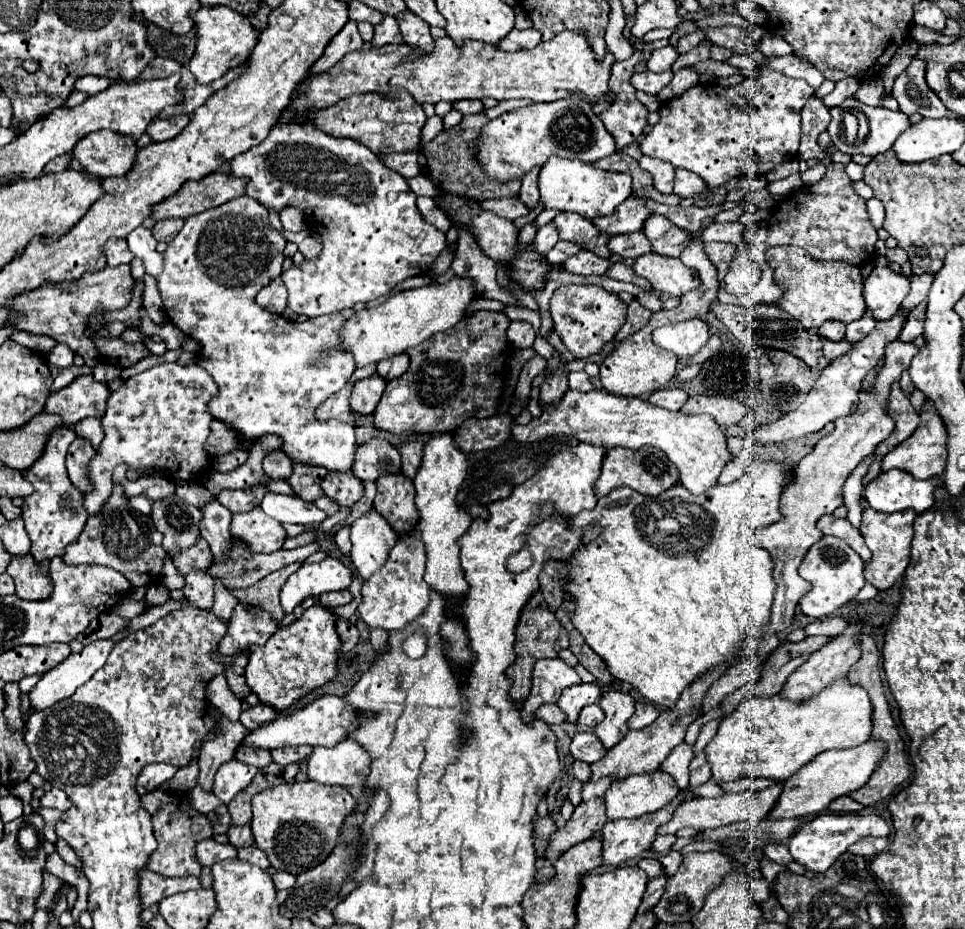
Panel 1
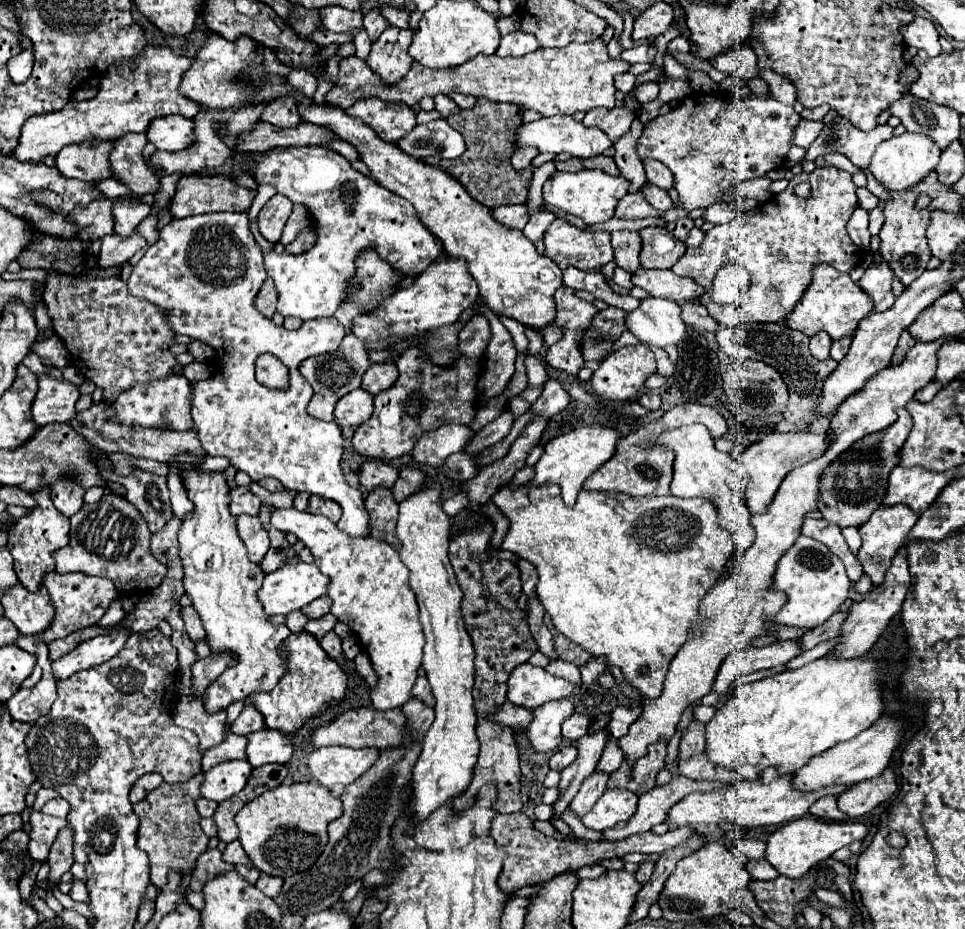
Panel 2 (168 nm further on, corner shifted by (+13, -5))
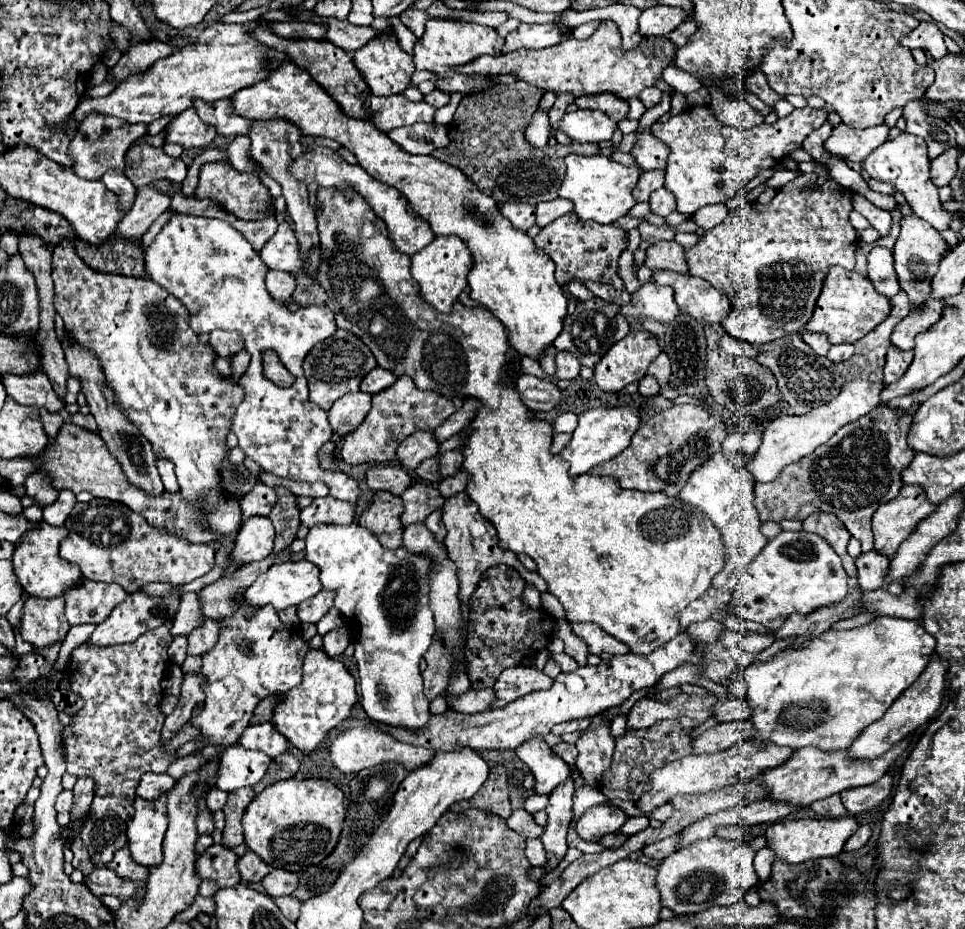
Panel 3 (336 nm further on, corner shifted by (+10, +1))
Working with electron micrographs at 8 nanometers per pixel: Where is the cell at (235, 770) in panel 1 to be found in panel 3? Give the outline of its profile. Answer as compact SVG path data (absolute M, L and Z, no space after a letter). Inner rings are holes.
M241 745L229 747L219 763L219 777L215 787L221 791L235 791L239 787L253 787L265 775L271 759L261 751L249 751Z

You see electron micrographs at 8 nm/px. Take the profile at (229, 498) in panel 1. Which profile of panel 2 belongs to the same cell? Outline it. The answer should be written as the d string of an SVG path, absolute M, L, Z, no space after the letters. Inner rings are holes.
M234 487L230 491L230 513L232 515L258 515L260 513L260 501L258 497L246 489L246 487Z

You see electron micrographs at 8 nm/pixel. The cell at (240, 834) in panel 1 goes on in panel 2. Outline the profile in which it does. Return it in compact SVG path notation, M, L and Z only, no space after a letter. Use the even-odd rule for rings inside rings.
M236 839L236 841L230 841L230 843L226 845L226 849L224 849L224 853L222 853L222 859L224 859L226 863L232 863L232 865L238 865L238 863L242 863L242 865L252 865L238 839Z

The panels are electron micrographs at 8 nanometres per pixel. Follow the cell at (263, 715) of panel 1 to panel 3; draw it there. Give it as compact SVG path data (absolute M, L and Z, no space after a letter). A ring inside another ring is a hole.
M273 695L273 697L265 697L265 699L257 705L251 723L265 723L265 721L271 721L271 719L273 719L275 705L277 705L277 695Z

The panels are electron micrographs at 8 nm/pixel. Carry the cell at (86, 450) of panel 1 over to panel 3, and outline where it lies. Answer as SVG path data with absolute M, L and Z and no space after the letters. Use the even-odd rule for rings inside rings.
M61 491L59 499L55 503L43 507L43 521L49 525L55 525L55 527L63 525L75 503L77 501L75 501L75 495L71 491Z

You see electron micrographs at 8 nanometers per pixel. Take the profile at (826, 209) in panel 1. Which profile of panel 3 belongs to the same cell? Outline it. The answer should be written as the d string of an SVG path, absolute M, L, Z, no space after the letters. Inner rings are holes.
M803 173L781 187L773 201L769 201L767 205L741 205L739 209L731 211L731 225L721 223L705 231L699 243L685 251L689 273L721 289L721 293L725 293L733 303L733 313L729 313L729 317L721 321L721 325L735 339L741 339L749 345L765 345L779 337L801 333L815 311L815 303L819 299L829 267L855 267L855 249L859 241L857 231L849 223L849 213L853 209L851 191L841 189L841 185L837 185L831 177L815 191L807 191L811 185L815 185L815 175Z

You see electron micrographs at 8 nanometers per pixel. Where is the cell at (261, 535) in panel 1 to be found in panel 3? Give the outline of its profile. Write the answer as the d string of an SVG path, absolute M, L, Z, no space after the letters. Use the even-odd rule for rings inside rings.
M253 517L251 521L243 523L229 559L237 567L261 561L273 551L273 537L273 523L267 517Z

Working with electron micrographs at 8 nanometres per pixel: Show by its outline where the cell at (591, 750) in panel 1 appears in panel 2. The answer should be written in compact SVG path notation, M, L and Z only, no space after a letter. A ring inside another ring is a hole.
M566 745L566 747L558 749L550 759L550 769L562 771L564 767L568 767L576 759L576 755L578 755L578 749L574 745Z

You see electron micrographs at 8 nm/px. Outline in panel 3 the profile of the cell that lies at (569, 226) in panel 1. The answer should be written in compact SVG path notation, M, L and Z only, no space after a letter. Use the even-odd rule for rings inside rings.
M575 213L563 215L541 229L541 233L533 239L537 251L543 251L557 265L555 279L561 289L565 289L571 281L595 281L595 283L611 283L615 287L623 287L623 281L617 277L617 259L625 251L629 237L627 231L615 225L593 225L589 221L581 221Z

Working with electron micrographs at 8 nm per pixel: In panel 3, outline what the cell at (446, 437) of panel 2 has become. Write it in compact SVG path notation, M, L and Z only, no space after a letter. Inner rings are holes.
M433 431L425 433L413 433L409 435L399 447L397 447L397 459L403 465L403 469L413 471L423 459L435 457L439 449L439 443L433 437Z

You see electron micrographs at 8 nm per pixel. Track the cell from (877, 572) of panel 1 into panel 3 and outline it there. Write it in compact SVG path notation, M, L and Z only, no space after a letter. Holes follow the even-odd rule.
M903 485L901 493L873 515L875 549L891 559L909 533L935 509L937 505L927 499L921 485Z

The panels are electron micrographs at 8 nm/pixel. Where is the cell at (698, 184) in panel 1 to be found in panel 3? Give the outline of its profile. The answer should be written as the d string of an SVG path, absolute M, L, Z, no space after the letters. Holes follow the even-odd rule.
M663 95L661 103L655 105L653 109L647 109L645 115L639 119L639 127L637 127L637 141L631 149L631 155L635 157L635 161L639 163L639 167L643 171L651 171L651 169L665 169L667 167L667 155L669 155L669 147L659 141L657 137L651 135L651 125L669 111L671 107L671 97Z

